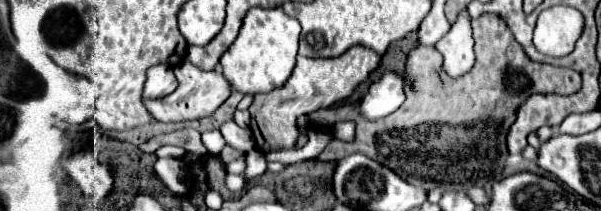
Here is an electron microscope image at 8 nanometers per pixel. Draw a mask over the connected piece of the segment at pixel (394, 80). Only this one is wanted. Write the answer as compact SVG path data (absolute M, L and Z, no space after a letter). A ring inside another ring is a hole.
M478 17L472 23L472 35L476 41L476 63L470 73L454 79L444 71L430 71L430 59L418 61L406 57L404 89L402 77L396 71L386 71L382 79L370 85L360 105L356 101L330 107L328 115L332 113L332 117L336 115L340 119L344 117L356 123L354 141L332 141L330 133L308 131L308 143L304 147L264 153L266 161L298 163L316 157L318 161L338 161L346 155L362 153L396 171L398 177L404 177L406 181L410 181L410 185L422 187L424 191L432 191L434 187L442 187L444 191L468 191L474 185L482 187L486 181L500 179L504 161L508 157L506 133L516 117L516 107L522 105L532 93L570 95L580 89L580 75L572 69L564 71L560 67L530 61L500 17ZM360 109L364 117L360 117ZM366 117L382 119L368 121Z

